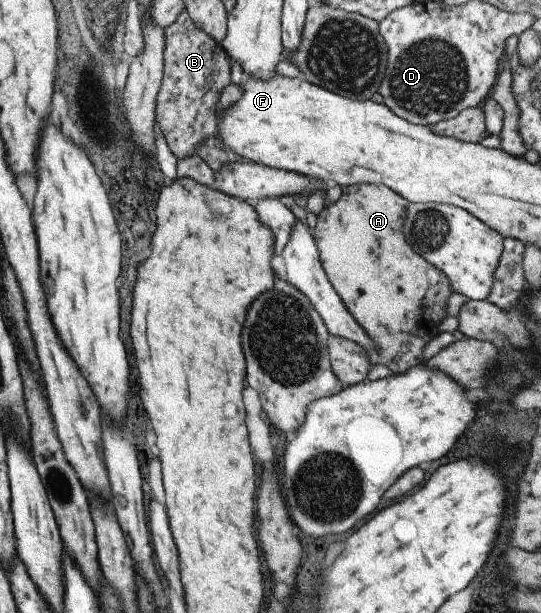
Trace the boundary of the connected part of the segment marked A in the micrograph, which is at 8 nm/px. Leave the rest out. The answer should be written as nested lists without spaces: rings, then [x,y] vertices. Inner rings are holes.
[[[384,185],[342,186],[342,195],[335,203],[324,206],[317,215],[317,226],[313,230],[320,263],[330,283],[352,317],[372,339],[372,345],[376,345],[382,357],[380,363],[386,365],[392,375],[406,373],[408,369],[426,362],[423,349],[443,333],[438,326],[448,317],[447,301],[454,294],[448,277],[408,245],[402,233],[402,223],[408,215],[408,202]]]

